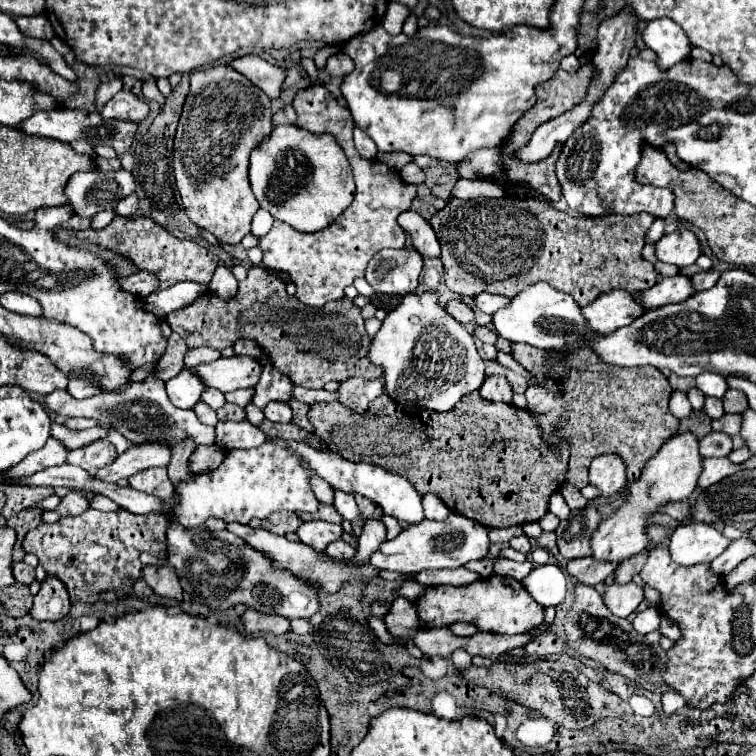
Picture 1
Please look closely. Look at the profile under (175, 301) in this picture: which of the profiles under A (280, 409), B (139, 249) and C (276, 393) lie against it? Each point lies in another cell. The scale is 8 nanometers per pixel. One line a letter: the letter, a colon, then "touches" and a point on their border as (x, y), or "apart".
A: apart
B: touches (183, 280)
C: apart

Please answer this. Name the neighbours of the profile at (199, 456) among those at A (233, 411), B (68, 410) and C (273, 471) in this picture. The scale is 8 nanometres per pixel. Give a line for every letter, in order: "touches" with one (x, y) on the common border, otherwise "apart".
A: apart
B: touches (205, 445)
C: touches (214, 468)

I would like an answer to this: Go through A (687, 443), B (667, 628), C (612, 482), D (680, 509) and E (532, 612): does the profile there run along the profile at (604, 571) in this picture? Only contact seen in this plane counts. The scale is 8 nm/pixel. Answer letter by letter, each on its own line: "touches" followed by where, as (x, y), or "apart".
A: touches (600, 561)
B: apart
C: apart
D: apart
E: apart

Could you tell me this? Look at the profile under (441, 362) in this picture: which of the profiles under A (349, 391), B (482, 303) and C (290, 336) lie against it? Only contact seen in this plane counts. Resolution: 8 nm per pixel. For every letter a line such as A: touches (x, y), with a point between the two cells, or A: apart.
A: touches (383, 385)
B: apart
C: touches (372, 362)

